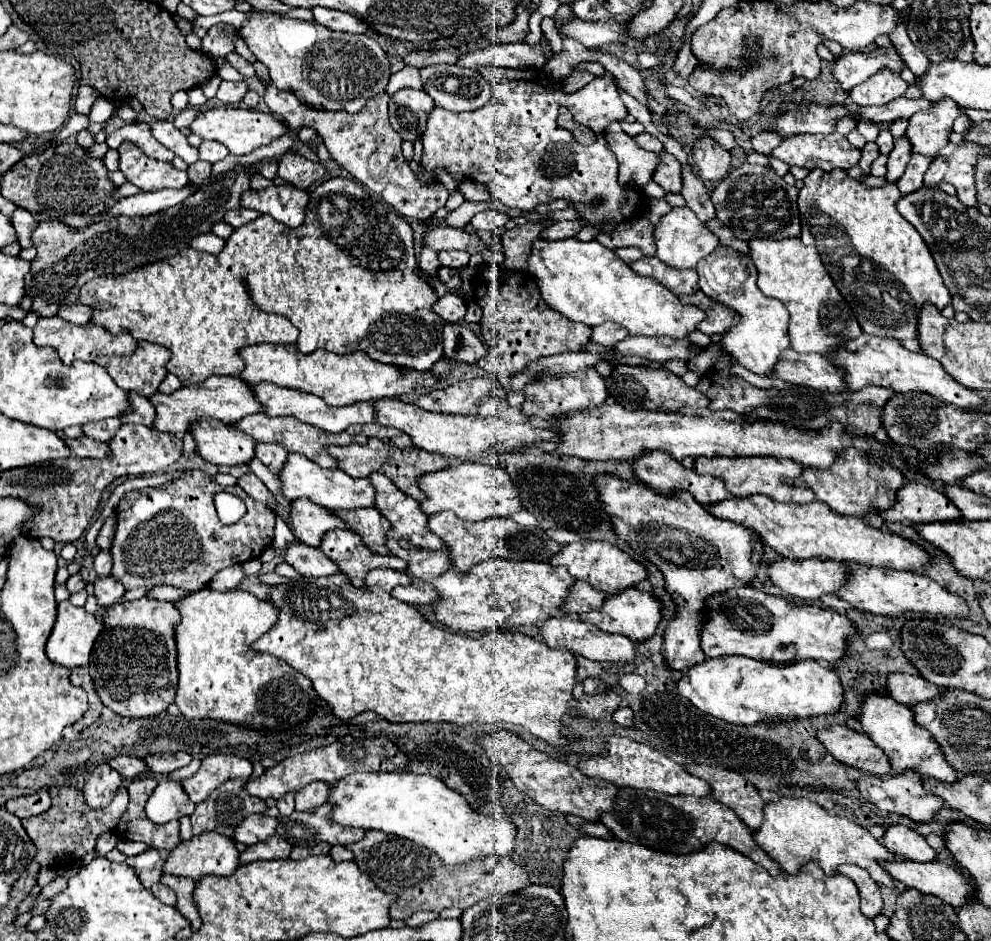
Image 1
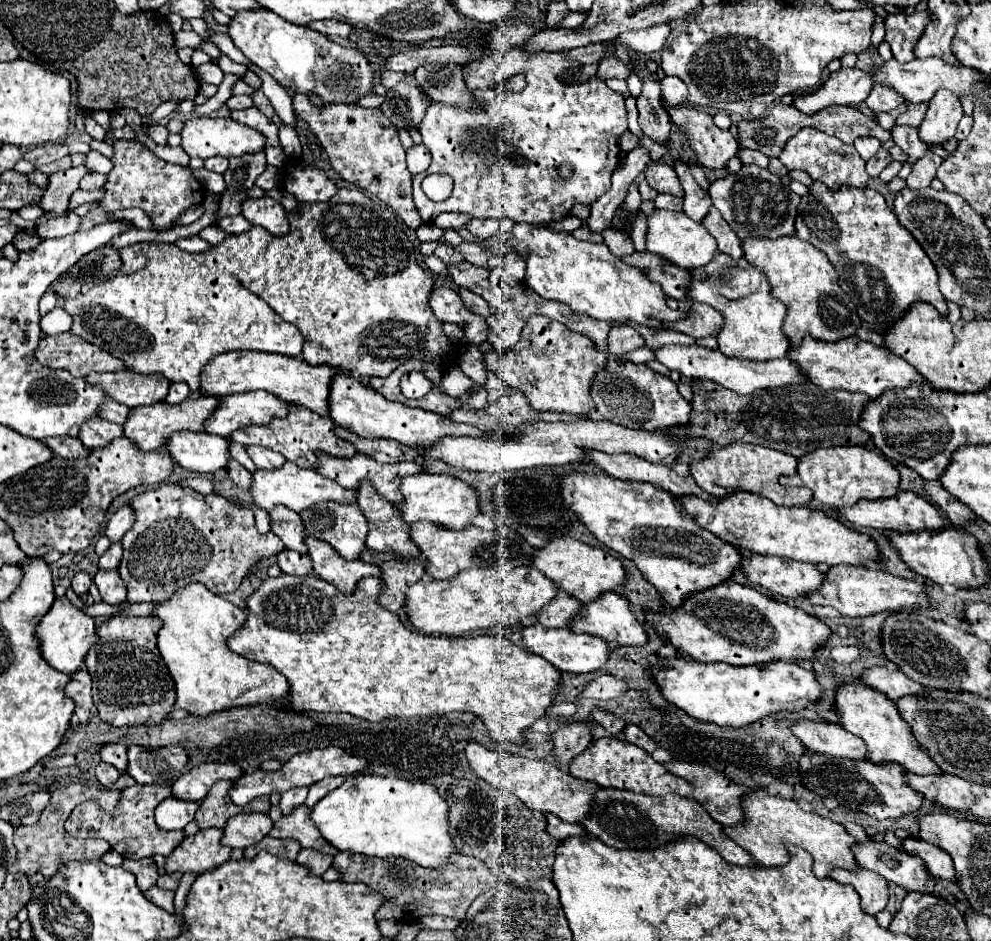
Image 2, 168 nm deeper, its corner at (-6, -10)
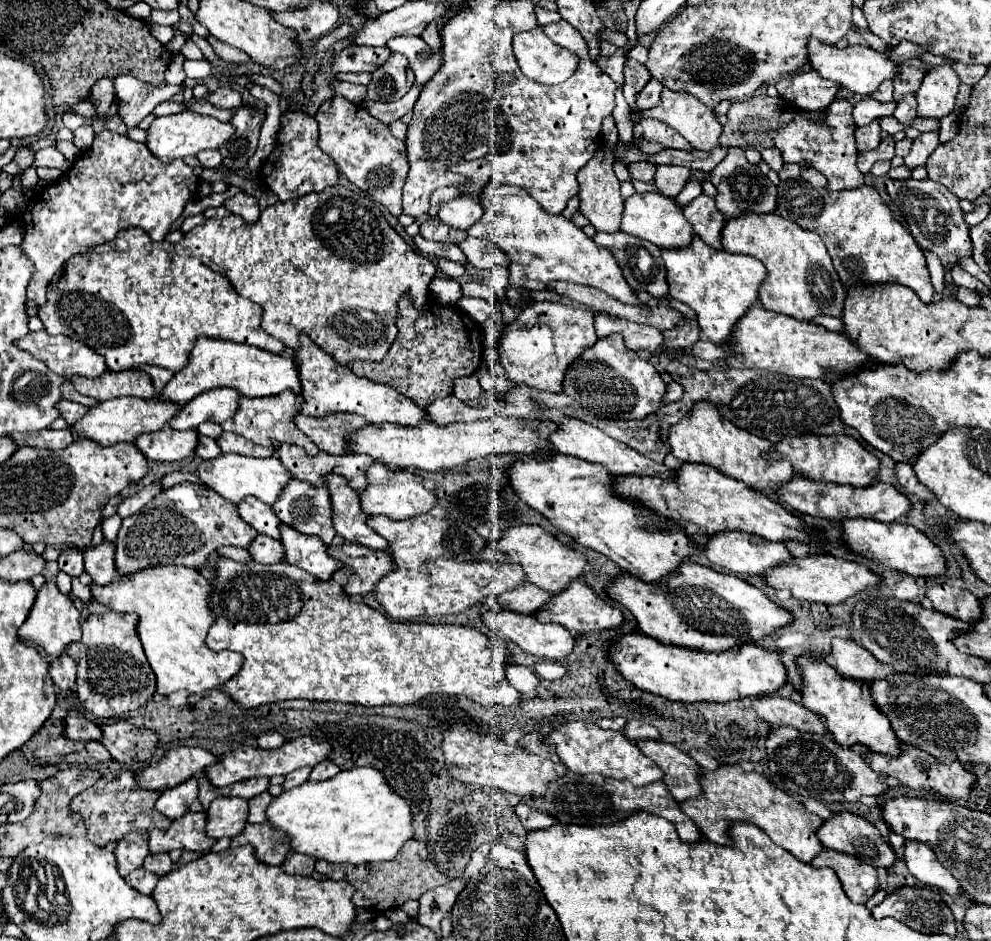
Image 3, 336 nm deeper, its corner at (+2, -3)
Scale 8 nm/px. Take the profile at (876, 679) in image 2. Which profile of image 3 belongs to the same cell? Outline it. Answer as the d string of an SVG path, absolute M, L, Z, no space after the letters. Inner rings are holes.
M832 638L832 650L824 656L824 660L848 678L876 680L892 674L892 668L888 664L878 662L868 650L864 650L854 640Z

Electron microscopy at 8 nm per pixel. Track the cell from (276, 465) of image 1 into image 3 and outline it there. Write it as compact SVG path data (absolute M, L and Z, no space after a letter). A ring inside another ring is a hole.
M224 432L220 438L216 438L216 444L222 452L236 452L236 454L242 454L242 456L254 456L254 458L268 458L274 454L272 448L264 448L264 446L258 446L250 440L246 440L244 436L240 434L234 434L234 432Z

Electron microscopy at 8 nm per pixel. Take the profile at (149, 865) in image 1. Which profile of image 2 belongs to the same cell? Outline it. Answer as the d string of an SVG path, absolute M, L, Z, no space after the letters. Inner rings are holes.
M124 859L122 867L130 873L134 873L136 877L136 883L140 887L140 891L148 891L150 887L156 885L160 873L158 873L158 867L152 859L140 859L140 861L132 861L132 859Z

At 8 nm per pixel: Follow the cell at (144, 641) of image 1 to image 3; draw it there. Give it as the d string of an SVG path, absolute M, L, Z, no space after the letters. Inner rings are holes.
M106 610L92 614L82 624L82 638L66 646L66 654L76 660L76 694L82 706L96 718L112 718L138 710L156 692L156 676L148 666L140 638L136 634L136 614Z

